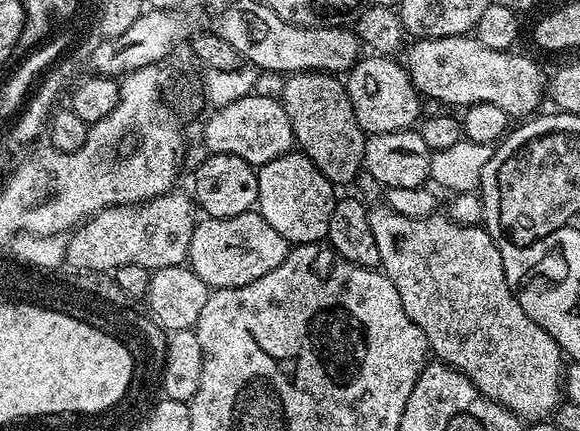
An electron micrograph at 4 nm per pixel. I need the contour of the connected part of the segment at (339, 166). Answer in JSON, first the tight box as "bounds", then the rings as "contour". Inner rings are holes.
{"bounds":[280,72,367,186],"contour":[[[296,72],[285,77],[286,85],[282,88],[282,93],[280,93],[280,99],[284,110],[288,114],[288,118],[292,122],[292,130],[294,131],[294,139],[296,141],[297,147],[308,157],[309,160],[318,167],[326,177],[330,179],[330,183],[335,186],[341,186],[341,184],[348,185],[354,182],[358,173],[363,171],[362,167],[362,155],[364,154],[364,146],[366,145],[367,133],[362,131],[362,127],[356,122],[356,114],[352,110],[352,102],[348,98],[346,93],[346,85],[337,75],[331,74],[329,72]]]}

